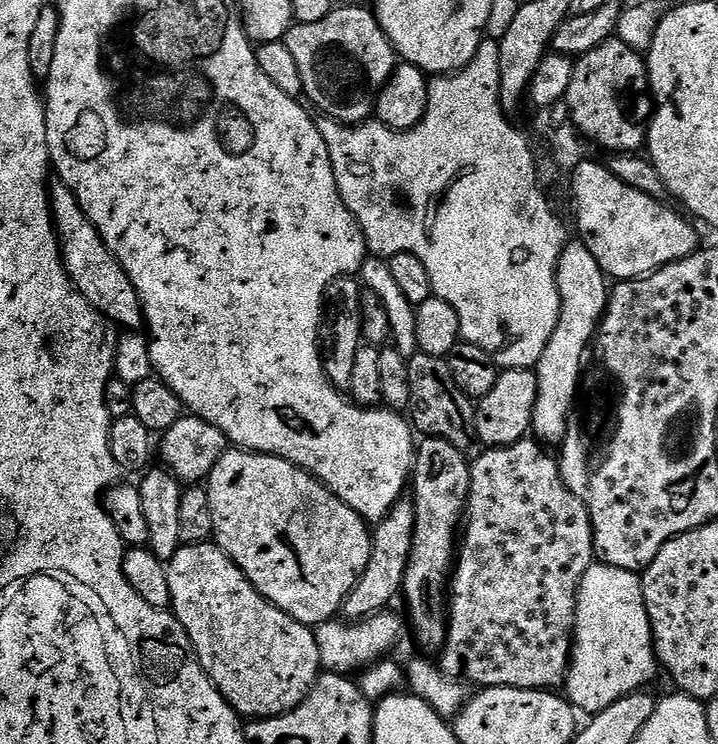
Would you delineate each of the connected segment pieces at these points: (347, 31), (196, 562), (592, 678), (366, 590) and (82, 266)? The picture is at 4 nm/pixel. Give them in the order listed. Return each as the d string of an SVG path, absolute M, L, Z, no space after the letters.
M336 6L322 22L293 23L283 41L302 73L307 103L317 113L342 124L363 124L375 113L376 99L398 63L392 44L376 21L375 11L364 6Z
M205 542L205 543L198 543L198 544L185 544L182 547L180 547L179 550L176 551L174 554L174 558L172 560L167 561L166 567L168 569L168 577L170 578L170 598L172 599L172 607L170 609L171 615L176 617L176 621L180 623L180 625L183 626L186 631L188 631L188 637L190 638L190 642L193 644L193 646L196 648L196 656L200 659L201 666L204 667L206 670L206 674L211 678L211 680L214 682L214 686L216 689L221 692L221 694L226 698L226 702L228 705L241 717L244 718L255 718L257 720L268 720L272 716L285 716L287 712L292 712L294 709L299 706L309 696L309 694L312 692L313 686L316 685L317 680L320 679L322 675L322 665L320 662L320 651L318 650L318 642L316 641L316 634L315 631L309 625L307 624L299 624L297 620L294 618L290 618L287 616L287 614L282 611L280 608L275 608L271 602L267 598L264 597L261 592L256 589L255 586L251 584L250 581L248 581L247 578L244 577L244 571L239 568L238 565L235 564L234 561L232 561L225 552L223 552L222 549L216 547L215 543L212 542Z
M599 562L591 564L582 578L576 595L576 635L572 645L572 662L566 677L567 699L581 713L601 712L630 693L647 689L652 675L658 672L656 645L652 642L652 627L640 581L641 577L637 573Z
M401 498L390 510L386 518L375 525L372 532L372 553L366 570L360 575L356 588L344 599L342 616L345 621L364 620L385 611L392 599L401 595L404 587L404 575L410 558L410 550L414 542L414 526L416 525L416 506L411 499Z
M56 182L51 185L52 222L56 226L56 236L60 239L60 256L64 259L64 269L74 282L74 286L94 306L105 320L113 325L121 324L124 330L140 330L145 327L144 307L134 290L134 282L122 270L118 258L102 242L98 230L82 210L78 198L66 185Z

